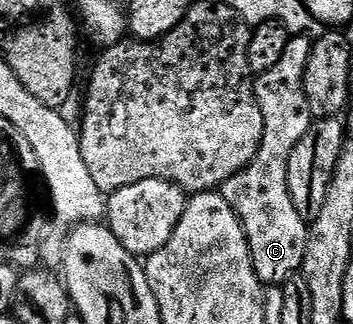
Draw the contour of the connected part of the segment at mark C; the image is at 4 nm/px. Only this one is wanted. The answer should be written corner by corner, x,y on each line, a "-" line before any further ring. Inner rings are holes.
293,35
276,65
255,77
255,98
263,116
263,138
257,155
233,179
221,186
225,203
233,207
251,248
253,267
267,287
282,286
303,268
307,246
308,222
297,215
293,195
289,195
289,155
310,131
313,118
305,95
303,80
309,63
312,38

